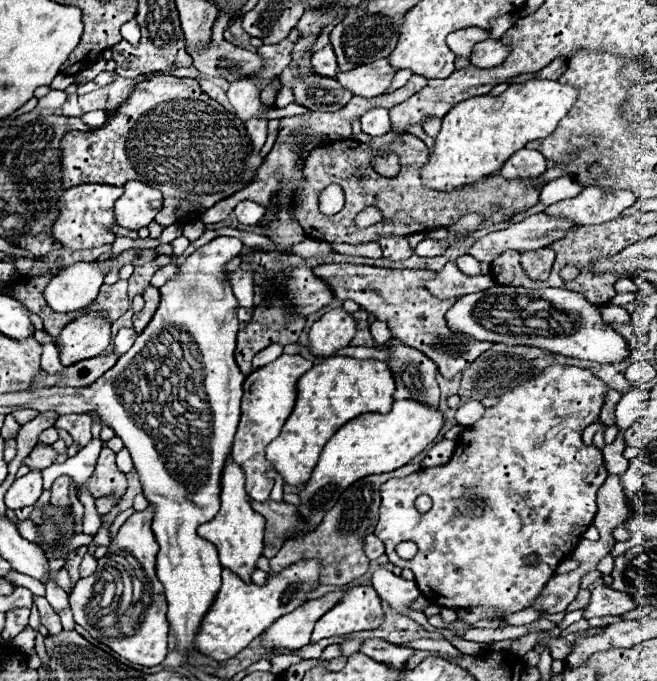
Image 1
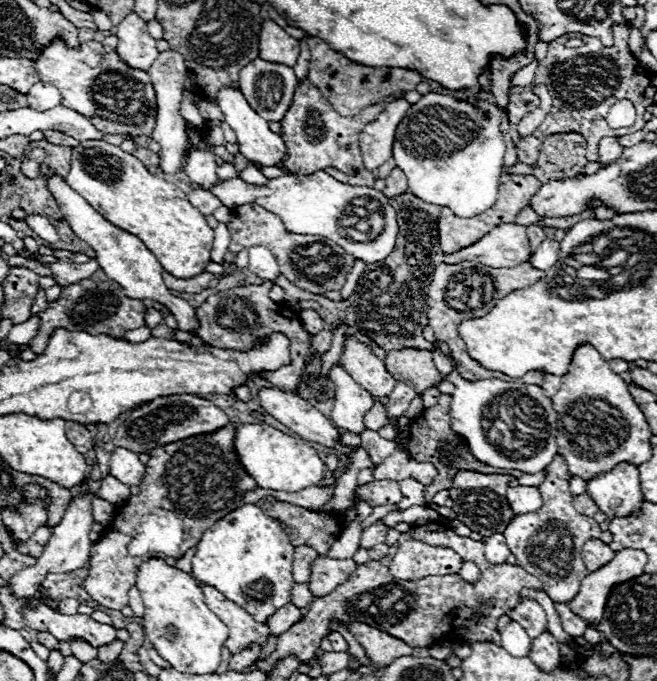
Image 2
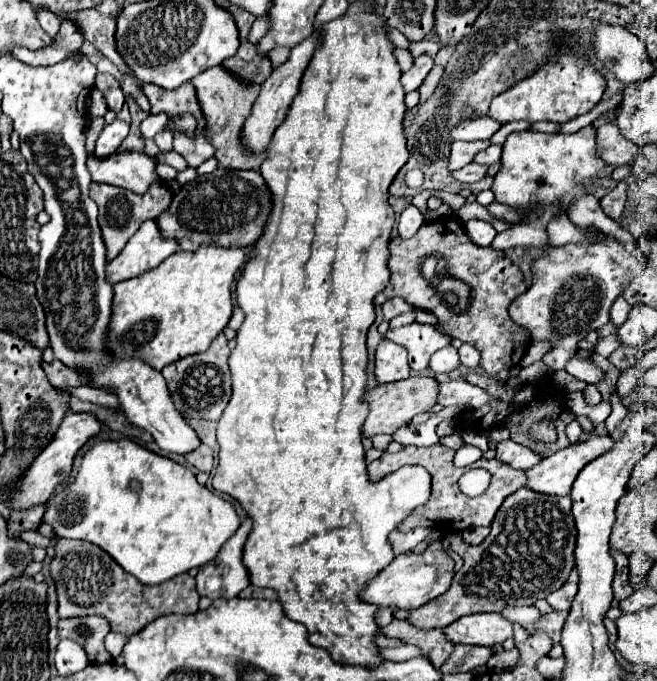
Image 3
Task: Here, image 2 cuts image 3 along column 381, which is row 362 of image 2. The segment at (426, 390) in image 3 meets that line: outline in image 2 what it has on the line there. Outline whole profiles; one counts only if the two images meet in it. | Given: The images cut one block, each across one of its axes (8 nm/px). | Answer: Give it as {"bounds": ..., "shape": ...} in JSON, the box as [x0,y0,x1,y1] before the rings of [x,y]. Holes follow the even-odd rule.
{"bounds":[384,350,442,394],"shape":[[[392,350],[386,354],[384,364],[398,382],[410,384],[418,394],[424,394],[428,388],[442,382],[442,374],[436,370],[428,350]]]}

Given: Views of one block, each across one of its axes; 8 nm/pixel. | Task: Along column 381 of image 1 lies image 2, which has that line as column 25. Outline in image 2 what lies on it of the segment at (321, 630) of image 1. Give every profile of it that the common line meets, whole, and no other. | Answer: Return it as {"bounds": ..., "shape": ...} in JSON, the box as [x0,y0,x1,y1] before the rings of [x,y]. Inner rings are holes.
{"bounds":[22,602,116,648],"shape":[[[44,602],[38,606],[26,606],[22,610],[24,624],[36,632],[50,632],[54,638],[68,642],[72,638],[82,638],[90,646],[100,648],[106,644],[112,644],[116,640],[116,628],[110,624],[100,624],[92,620],[86,614],[74,614],[64,616],[60,612],[54,612]]]}

